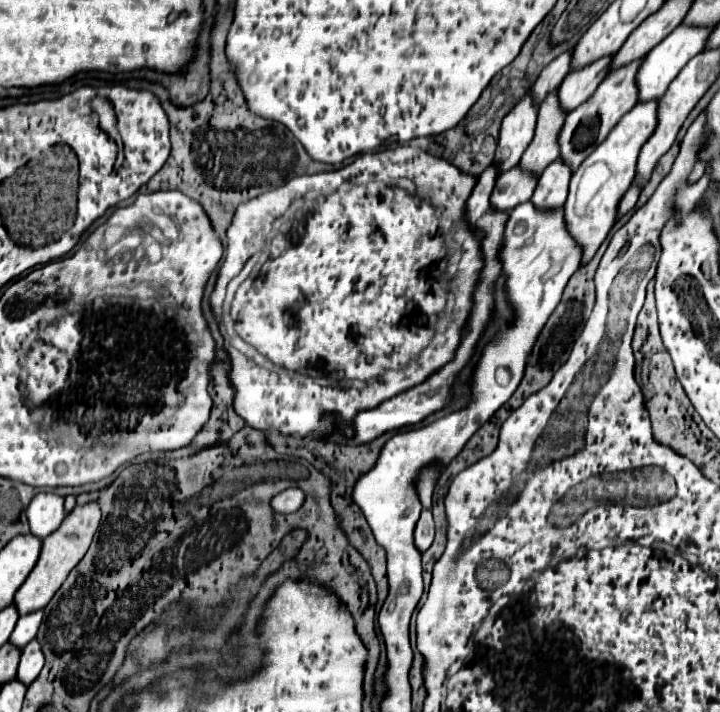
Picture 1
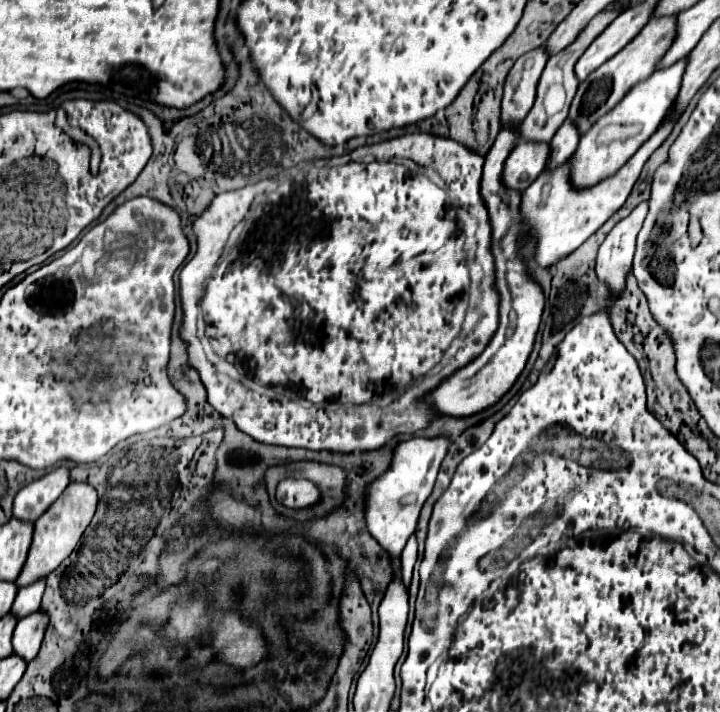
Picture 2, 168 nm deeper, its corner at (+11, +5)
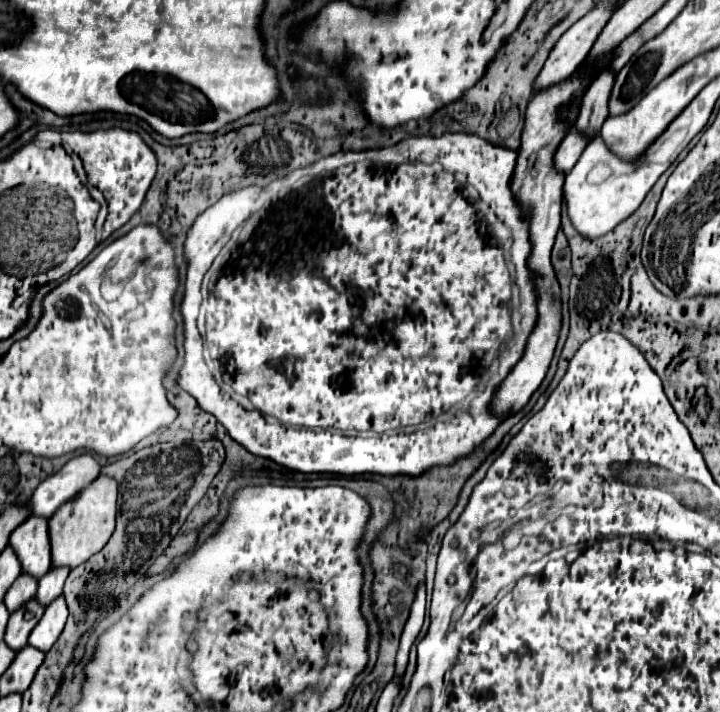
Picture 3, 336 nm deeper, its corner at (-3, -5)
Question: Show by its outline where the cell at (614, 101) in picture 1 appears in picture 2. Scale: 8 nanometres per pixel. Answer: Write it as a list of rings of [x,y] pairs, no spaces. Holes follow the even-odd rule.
[[[660,17],[660,19],[650,19],[648,25],[622,49],[618,51],[612,59],[608,59],[604,65],[600,65],[586,81],[578,85],[578,91],[572,99],[572,107],[568,113],[568,119],[576,125],[578,133],[584,135],[602,115],[606,115],[610,109],[614,109],[616,103],[622,101],[622,97],[640,81],[646,81],[654,67],[656,61],[664,55],[664,49],[668,47],[668,41],[672,41],[672,21],[676,17]]]

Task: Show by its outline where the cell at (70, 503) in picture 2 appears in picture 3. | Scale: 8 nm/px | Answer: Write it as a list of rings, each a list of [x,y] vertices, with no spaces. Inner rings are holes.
[[[98,475],[82,493],[66,501],[64,507],[48,519],[50,523],[50,541],[52,541],[52,565],[70,565],[76,567],[88,557],[98,553],[114,533],[118,513],[118,483],[108,475]]]

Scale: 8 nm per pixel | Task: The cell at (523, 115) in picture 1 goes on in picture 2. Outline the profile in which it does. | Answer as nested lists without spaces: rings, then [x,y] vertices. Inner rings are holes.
[[[538,47],[524,57],[520,57],[508,73],[502,97],[502,111],[500,111],[500,125],[502,127],[518,127],[528,111],[532,109],[536,83],[540,73],[548,61],[544,47]]]

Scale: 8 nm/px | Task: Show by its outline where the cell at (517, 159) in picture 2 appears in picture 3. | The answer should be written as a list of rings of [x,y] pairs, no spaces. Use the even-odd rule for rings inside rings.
[[[572,129],[572,131],[566,135],[566,139],[560,143],[558,151],[556,151],[556,159],[554,159],[556,167],[558,167],[558,169],[564,169],[564,171],[568,173],[568,171],[576,165],[578,157],[582,155],[582,151],[586,149],[588,143],[590,143],[590,139],[588,139],[584,133]]]

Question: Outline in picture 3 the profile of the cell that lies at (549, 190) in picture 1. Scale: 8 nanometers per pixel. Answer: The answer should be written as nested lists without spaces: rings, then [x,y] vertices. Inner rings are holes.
[[[604,69],[598,73],[598,77],[594,79],[594,83],[590,85],[590,89],[586,91],[582,99],[582,107],[580,107],[580,115],[576,123],[578,131],[582,129],[590,137],[598,135],[602,123],[608,117],[608,99],[610,99],[614,83],[616,83],[614,71]]]

